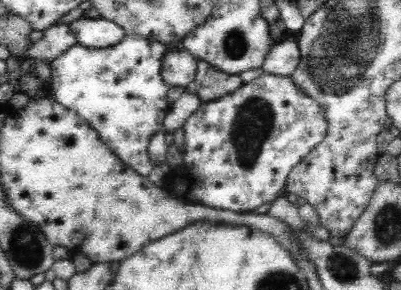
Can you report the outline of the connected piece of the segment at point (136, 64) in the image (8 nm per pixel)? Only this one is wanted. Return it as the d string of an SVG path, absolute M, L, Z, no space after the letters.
M126 35L113 46L90 48L74 45L50 65L50 96L65 108L74 111L81 120L89 125L103 143L127 166L139 175L148 176L152 165L148 156L151 138L163 131L165 117L170 110L171 101L167 100L170 87L160 75L161 61L171 45L154 42L141 36Z

